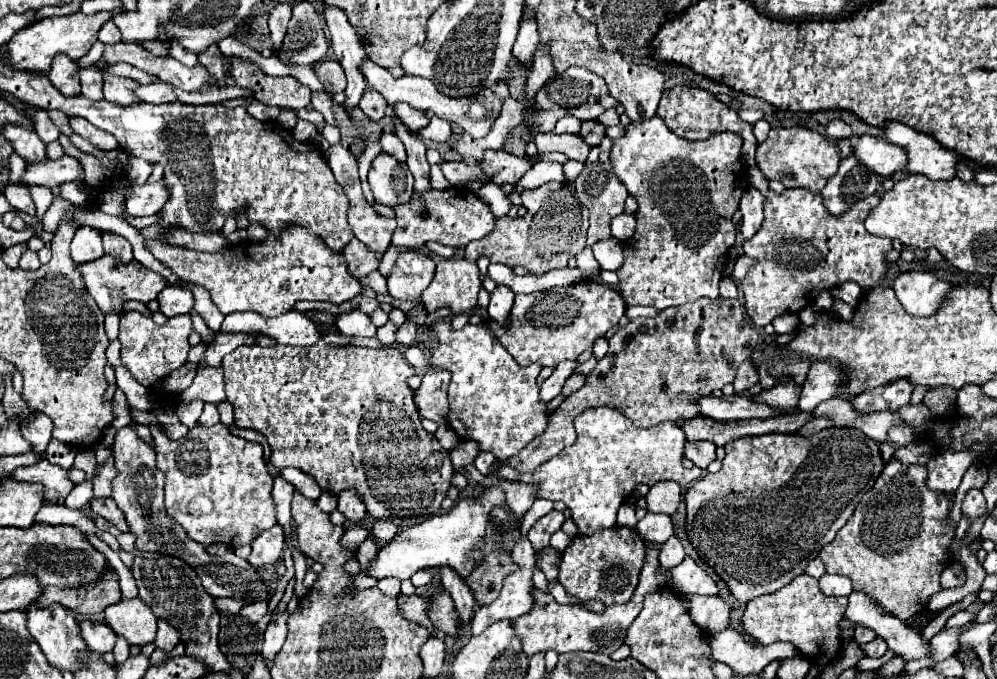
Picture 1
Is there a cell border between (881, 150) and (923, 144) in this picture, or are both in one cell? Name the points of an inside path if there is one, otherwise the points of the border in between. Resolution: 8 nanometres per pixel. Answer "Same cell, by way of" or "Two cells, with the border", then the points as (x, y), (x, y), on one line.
Two cells, with the border (883, 137), (888, 143), (902, 147), (907, 153), (908, 162), (905, 170)

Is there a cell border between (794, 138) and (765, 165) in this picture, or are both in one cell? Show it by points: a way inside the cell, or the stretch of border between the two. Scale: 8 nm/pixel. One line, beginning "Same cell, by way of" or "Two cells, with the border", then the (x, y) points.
Same cell, by way of (797, 141)

